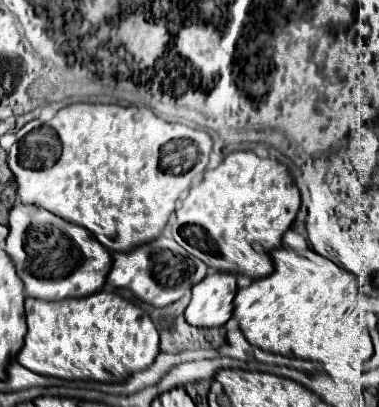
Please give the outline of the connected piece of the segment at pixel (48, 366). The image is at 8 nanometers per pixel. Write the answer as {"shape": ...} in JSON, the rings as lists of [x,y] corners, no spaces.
{"shape":[[[99,291],[85,299],[61,299],[61,301],[41,301],[25,299],[27,315],[27,337],[25,345],[17,355],[17,361],[39,375],[59,377],[59,379],[91,379],[101,383],[125,381],[131,373],[147,369],[159,353],[159,333],[151,317],[137,305],[129,303],[117,293]]]}

